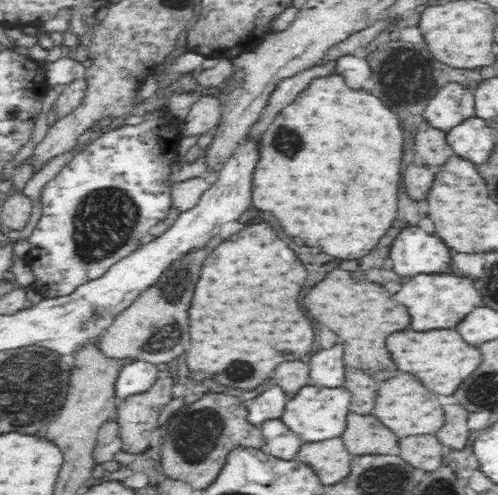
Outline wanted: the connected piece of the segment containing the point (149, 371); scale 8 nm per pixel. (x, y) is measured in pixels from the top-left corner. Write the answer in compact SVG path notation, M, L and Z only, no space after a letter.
M142 359L131 360L120 372L116 384L117 396L125 399L148 392L156 384L159 373L157 364Z

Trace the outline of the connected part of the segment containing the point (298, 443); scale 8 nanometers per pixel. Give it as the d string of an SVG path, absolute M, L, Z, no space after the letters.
M282 419L270 420L259 429L265 439L265 451L280 460L295 460L304 442L292 432Z

